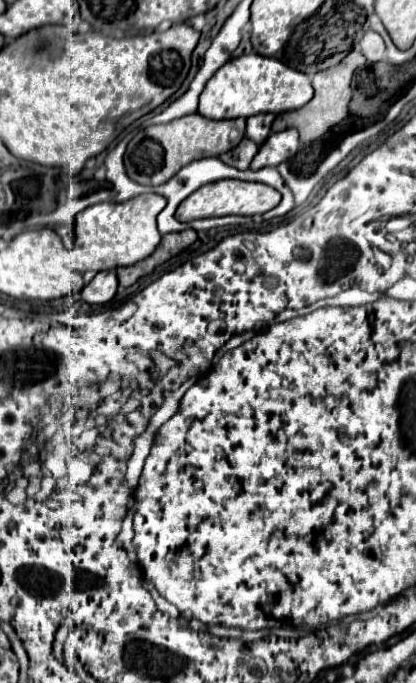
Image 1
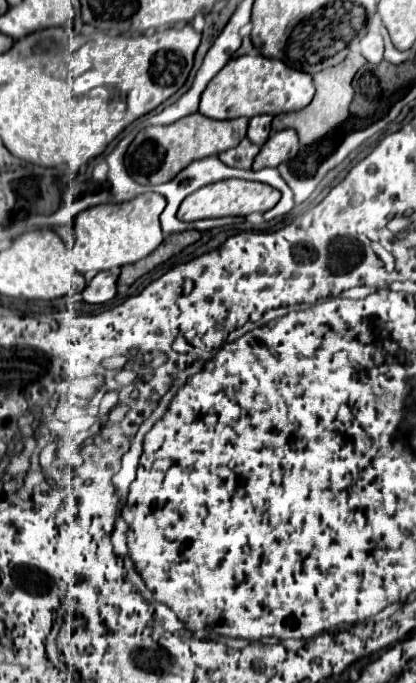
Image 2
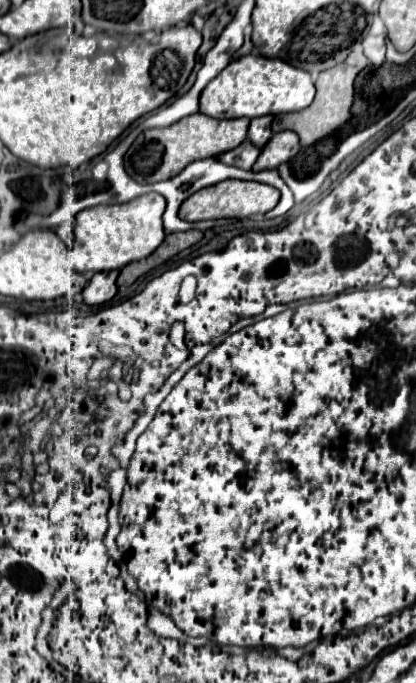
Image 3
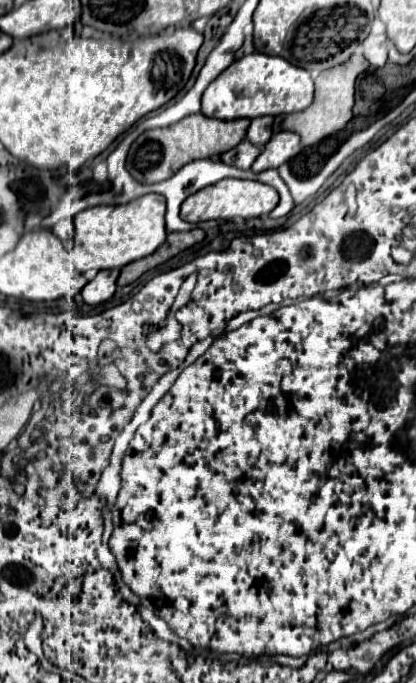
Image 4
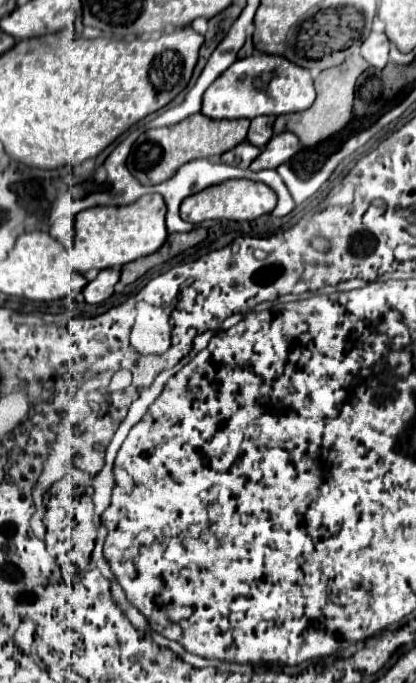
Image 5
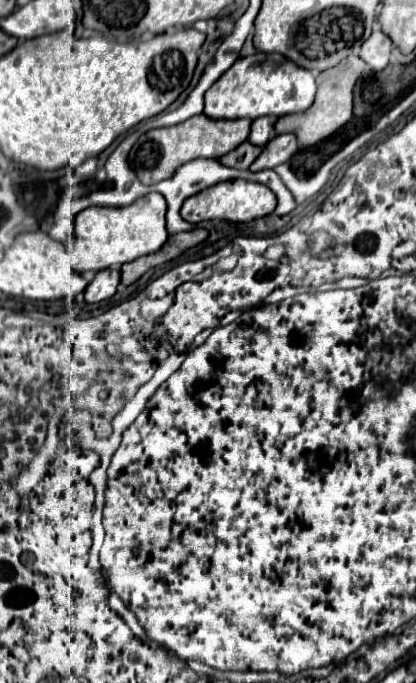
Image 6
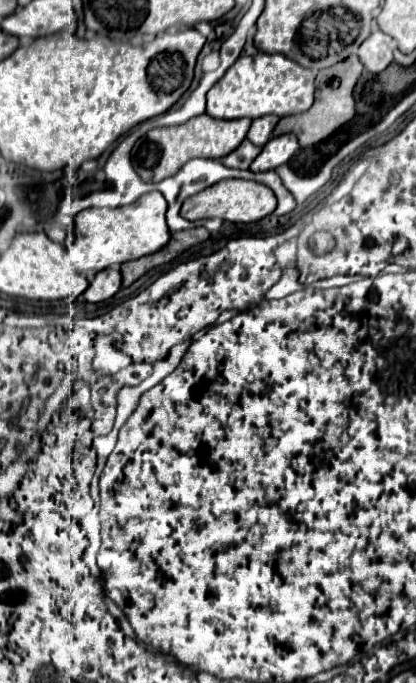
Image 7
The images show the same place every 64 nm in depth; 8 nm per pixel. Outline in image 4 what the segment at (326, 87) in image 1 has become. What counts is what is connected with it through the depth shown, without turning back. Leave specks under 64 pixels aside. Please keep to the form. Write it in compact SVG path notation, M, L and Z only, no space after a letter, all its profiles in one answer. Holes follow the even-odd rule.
M350 58L348 62L334 66L330 70L320 72L320 76L316 78L316 98L312 102L312 106L308 106L306 110L298 112L298 114L288 114L288 116L278 116L274 120L274 132L280 130L290 130L296 132L302 140L302 146L312 146L316 142L320 142L322 138L336 134L338 130L342 130L348 120L352 118L352 106L354 106L354 82L356 76L362 72L362 64L354 58Z

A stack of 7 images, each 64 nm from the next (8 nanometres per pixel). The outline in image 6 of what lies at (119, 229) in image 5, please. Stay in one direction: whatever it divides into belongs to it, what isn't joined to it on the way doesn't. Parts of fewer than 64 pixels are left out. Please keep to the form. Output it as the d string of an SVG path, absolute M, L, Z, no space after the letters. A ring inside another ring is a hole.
M150 192L124 208L86 208L76 216L72 262L76 272L102 270L114 264L132 262L138 256L152 254L162 248L166 232L166 200L158 192Z

